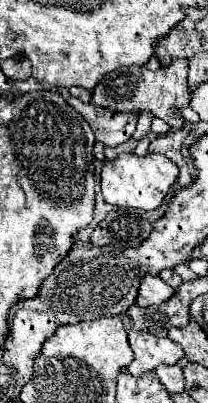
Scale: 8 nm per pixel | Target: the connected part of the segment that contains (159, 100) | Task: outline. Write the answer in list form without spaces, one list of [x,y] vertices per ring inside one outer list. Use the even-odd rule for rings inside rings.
[[[177,59],[169,67],[161,67],[157,71],[149,71],[147,67],[121,67],[109,75],[105,75],[97,87],[93,89],[93,105],[107,107],[111,111],[151,111],[155,117],[163,119],[173,129],[179,129],[185,119],[179,113],[189,105],[189,89],[187,89],[187,59]]]

